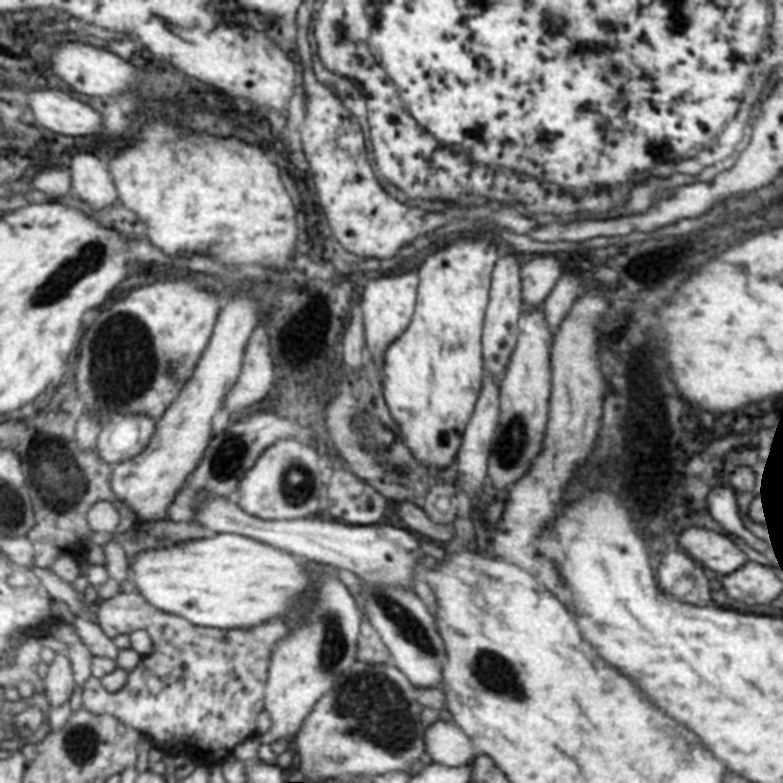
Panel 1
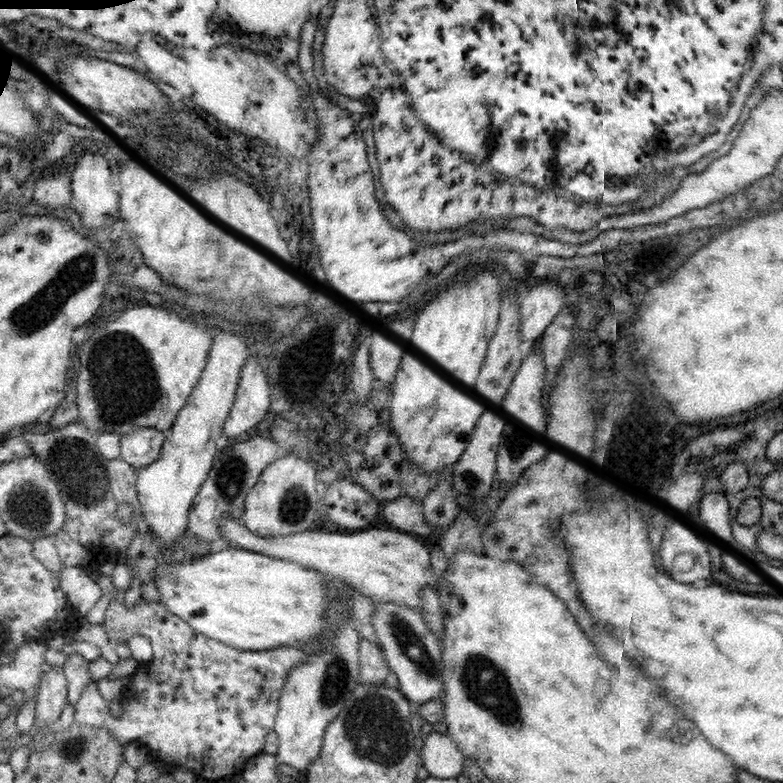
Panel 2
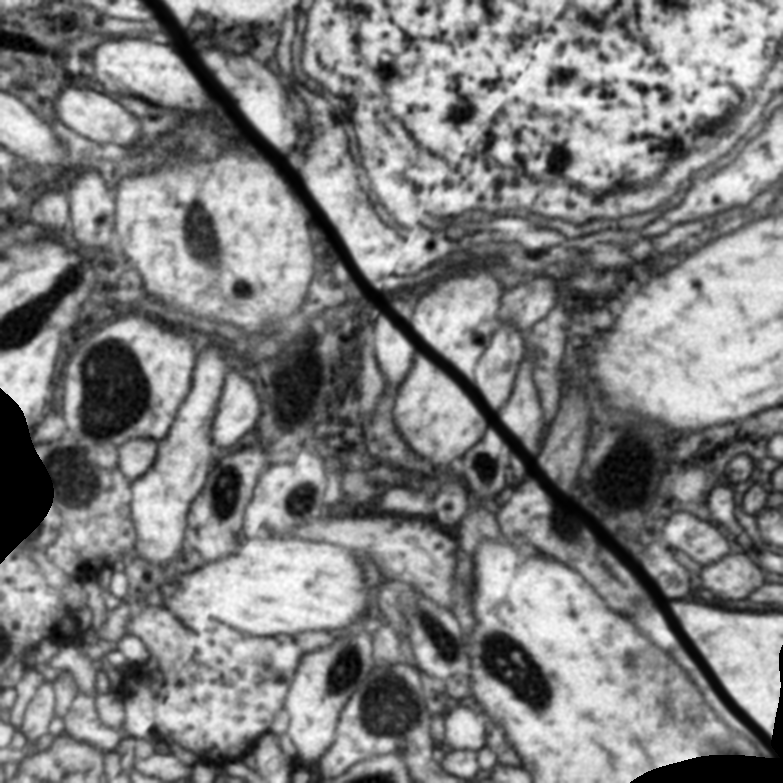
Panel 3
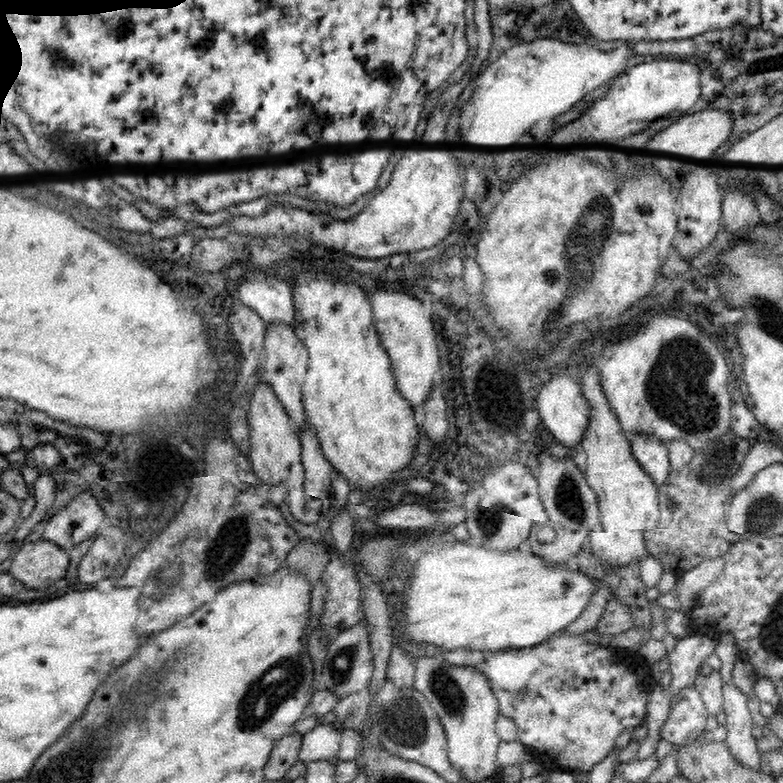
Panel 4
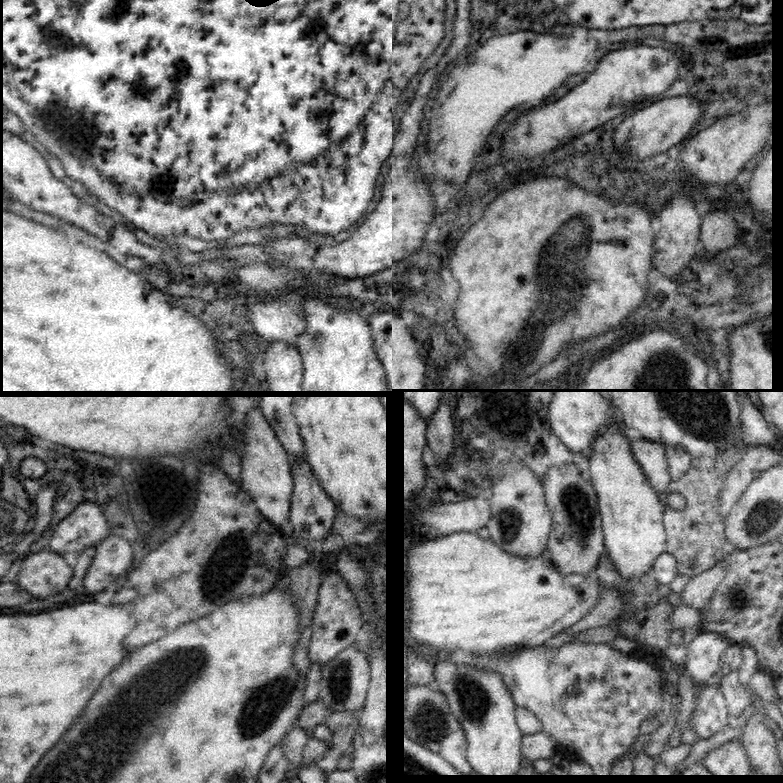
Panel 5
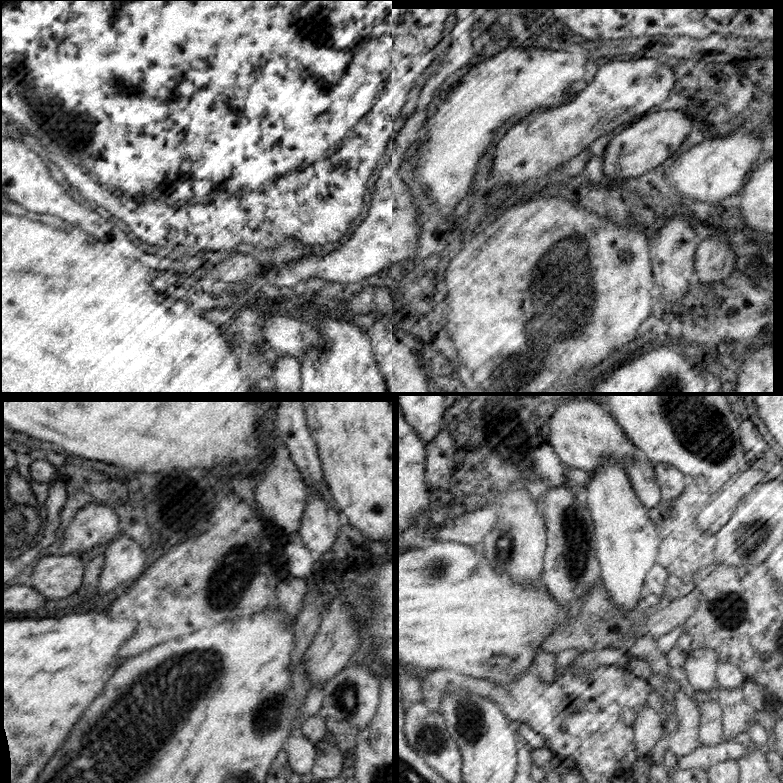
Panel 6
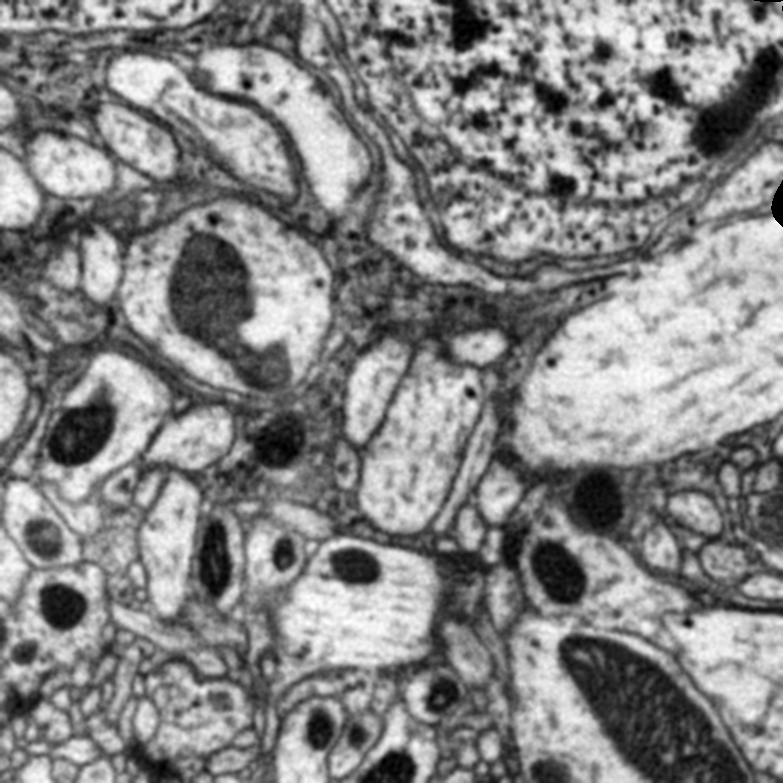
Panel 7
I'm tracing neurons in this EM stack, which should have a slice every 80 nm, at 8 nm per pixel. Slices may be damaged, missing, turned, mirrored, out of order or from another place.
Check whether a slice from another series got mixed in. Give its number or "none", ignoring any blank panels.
none

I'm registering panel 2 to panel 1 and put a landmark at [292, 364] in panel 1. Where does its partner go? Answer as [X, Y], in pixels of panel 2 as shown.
[293, 382]

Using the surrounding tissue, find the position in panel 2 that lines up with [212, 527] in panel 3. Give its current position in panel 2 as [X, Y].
[216, 523]

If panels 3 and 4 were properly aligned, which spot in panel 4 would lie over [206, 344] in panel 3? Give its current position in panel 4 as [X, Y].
[585, 333]

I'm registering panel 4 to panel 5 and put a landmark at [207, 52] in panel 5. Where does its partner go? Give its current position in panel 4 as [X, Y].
[212, 73]

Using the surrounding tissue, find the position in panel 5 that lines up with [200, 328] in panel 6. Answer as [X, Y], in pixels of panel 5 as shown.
[202, 327]

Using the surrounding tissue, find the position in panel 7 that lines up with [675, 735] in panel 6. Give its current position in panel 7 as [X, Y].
[114, 731]

